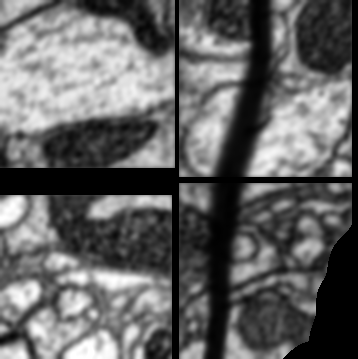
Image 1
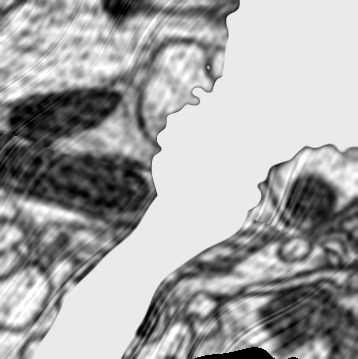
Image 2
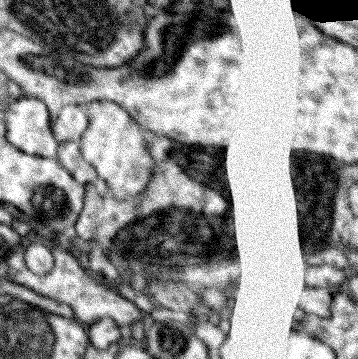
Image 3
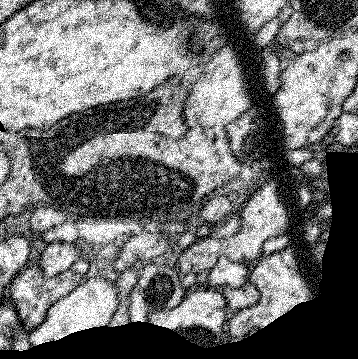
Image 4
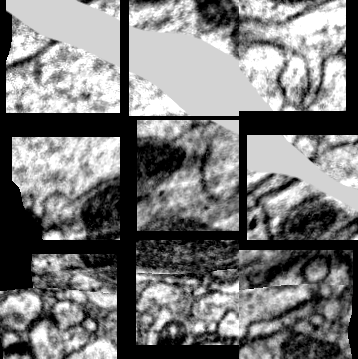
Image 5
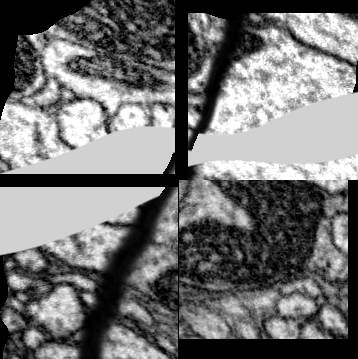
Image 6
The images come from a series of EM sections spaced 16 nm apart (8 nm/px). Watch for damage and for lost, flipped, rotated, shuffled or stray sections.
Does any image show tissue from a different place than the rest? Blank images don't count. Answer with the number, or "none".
none

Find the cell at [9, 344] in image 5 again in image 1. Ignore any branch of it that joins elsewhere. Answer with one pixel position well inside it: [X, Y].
[0, 332]

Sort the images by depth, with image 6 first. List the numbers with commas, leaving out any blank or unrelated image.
6, 3, 2, 1, 4, 5

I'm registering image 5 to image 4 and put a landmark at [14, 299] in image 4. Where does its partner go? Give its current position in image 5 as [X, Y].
[32, 344]

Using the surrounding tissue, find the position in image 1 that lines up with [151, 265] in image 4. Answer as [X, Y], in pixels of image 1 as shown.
[156, 321]

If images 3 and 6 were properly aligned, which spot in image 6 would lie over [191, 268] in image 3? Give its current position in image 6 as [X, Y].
[226, 296]

